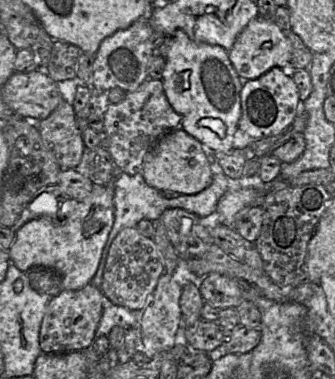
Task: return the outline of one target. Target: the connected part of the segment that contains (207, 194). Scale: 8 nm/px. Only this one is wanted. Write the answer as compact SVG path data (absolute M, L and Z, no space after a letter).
M224 173L213 174L209 187L197 194L169 199L169 207L184 209L198 217L207 217L216 211L219 199L232 185L233 182Z

